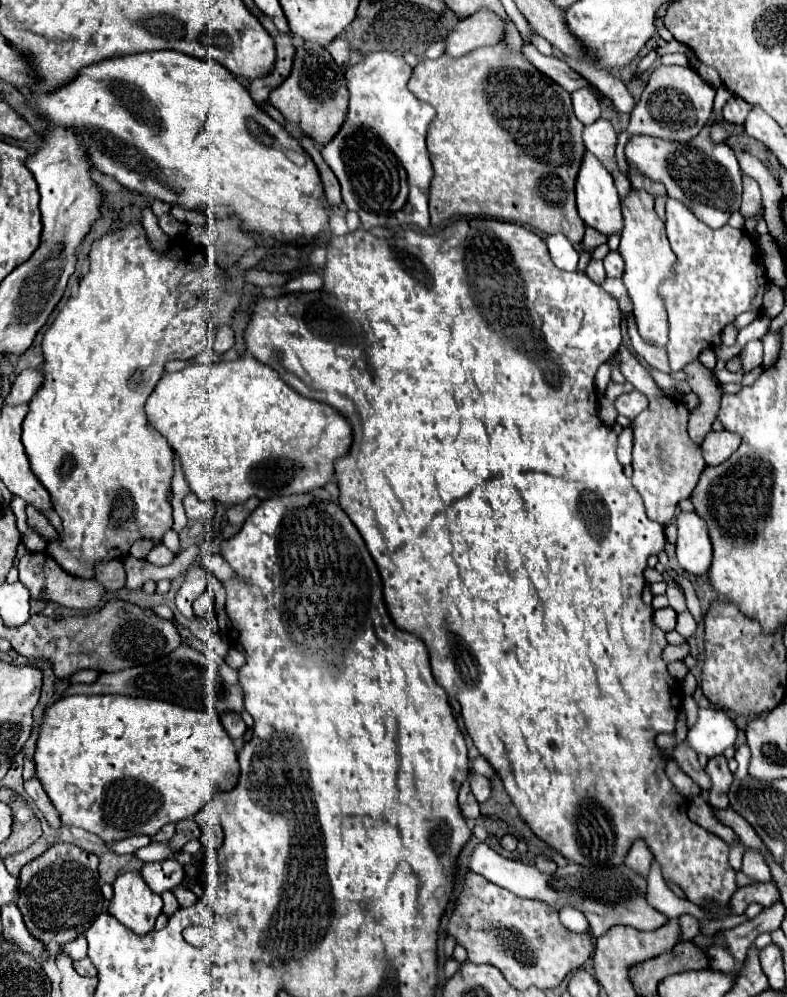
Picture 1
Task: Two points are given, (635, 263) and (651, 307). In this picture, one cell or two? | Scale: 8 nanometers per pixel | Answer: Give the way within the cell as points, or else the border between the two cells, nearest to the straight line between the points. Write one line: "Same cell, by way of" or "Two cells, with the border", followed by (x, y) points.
Same cell, by way of (634, 284)

